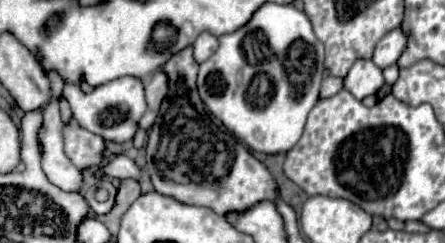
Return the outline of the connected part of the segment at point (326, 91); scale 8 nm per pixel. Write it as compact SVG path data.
M328 75L328 77L324 77L324 81L322 81L320 99L334 97L340 89L342 89L342 79L340 79L340 77L334 77L334 75Z

